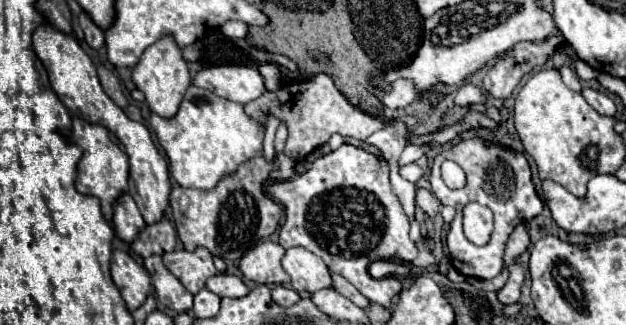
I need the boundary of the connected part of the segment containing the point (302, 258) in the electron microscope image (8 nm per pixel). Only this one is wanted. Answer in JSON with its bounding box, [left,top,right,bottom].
[282,247,332,295]

